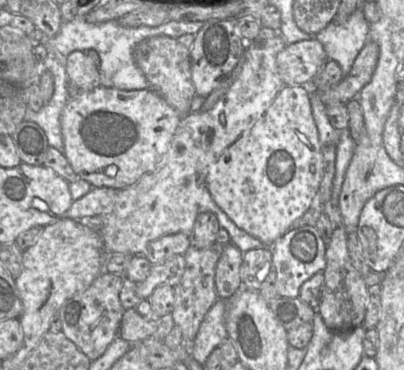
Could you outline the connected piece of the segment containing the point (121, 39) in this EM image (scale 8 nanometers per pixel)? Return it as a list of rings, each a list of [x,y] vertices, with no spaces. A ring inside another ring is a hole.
[[[76,18],[68,22],[63,22],[60,31],[54,37],[48,38],[43,36],[40,43],[46,47],[47,52],[48,46],[52,46],[66,57],[76,50],[85,51],[87,49],[94,49],[98,52],[101,59],[99,74],[100,84],[102,86],[120,90],[143,90],[148,89],[149,84],[142,71],[134,62],[133,51],[135,45],[141,40],[153,36],[163,35],[177,38],[184,34],[195,35],[204,23],[202,21],[168,20],[155,27],[124,27],[117,20],[89,23],[85,18]]]

